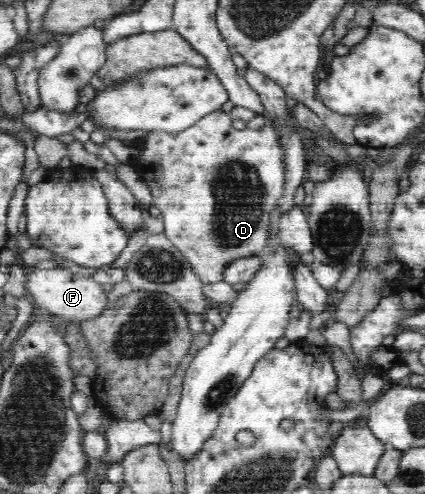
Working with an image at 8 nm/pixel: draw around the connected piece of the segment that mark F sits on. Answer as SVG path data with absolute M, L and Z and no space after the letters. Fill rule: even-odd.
M42 265L27 274L26 293L37 309L42 309L60 316L65 322L82 323L101 315L107 309L108 297L102 285L96 283L92 276L71 273L63 268L50 268Z

